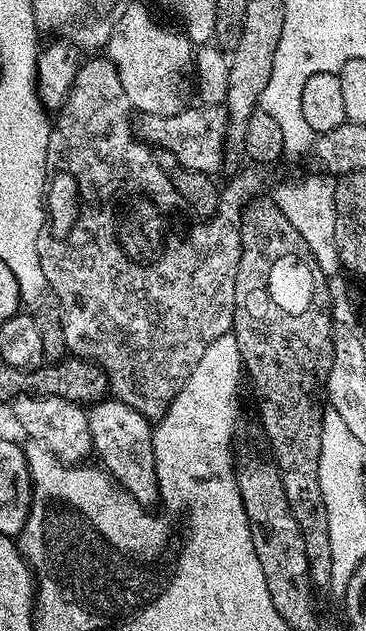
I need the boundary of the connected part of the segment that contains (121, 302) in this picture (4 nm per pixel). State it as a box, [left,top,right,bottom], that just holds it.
[37,56,260,420]

